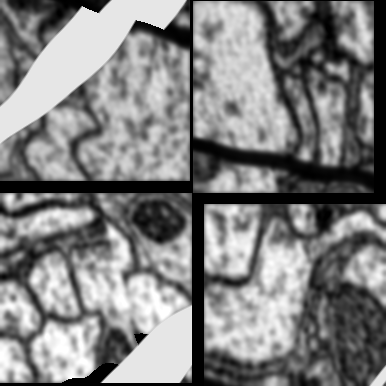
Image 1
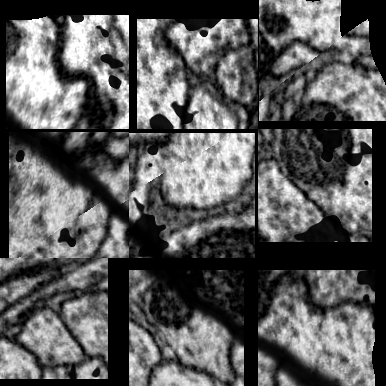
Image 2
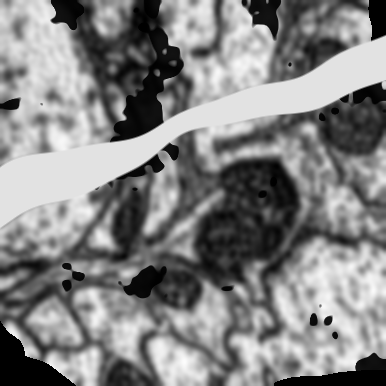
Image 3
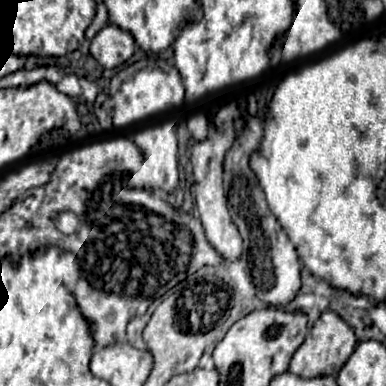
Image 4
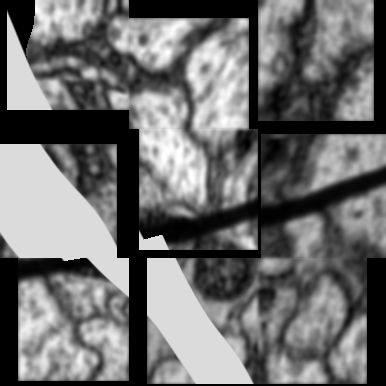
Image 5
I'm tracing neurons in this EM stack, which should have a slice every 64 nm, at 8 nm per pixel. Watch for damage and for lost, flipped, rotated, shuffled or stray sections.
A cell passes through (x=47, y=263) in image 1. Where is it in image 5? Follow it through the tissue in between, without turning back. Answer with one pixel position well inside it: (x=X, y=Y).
(x=314, y=330)

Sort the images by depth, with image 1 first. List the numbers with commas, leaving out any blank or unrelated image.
1, 2, 3, 4, 5

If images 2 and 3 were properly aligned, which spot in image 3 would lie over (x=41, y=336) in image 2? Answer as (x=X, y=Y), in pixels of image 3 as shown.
(x=47, y=317)

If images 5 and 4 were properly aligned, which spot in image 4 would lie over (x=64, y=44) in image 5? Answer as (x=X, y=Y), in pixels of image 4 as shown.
(x=44, y=60)

